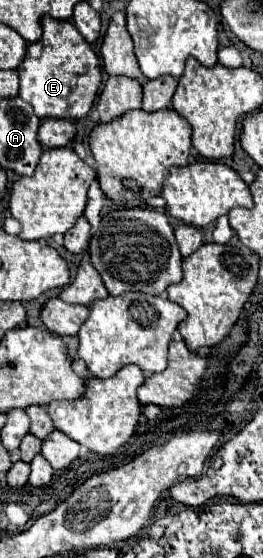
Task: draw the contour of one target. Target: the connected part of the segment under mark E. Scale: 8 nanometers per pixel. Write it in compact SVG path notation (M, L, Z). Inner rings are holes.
M43 17L43 37L27 47L27 55L19 65L19 97L31 103L37 117L47 119L83 119L103 81L101 59L75 29L71 21L59 21L53 17Z

